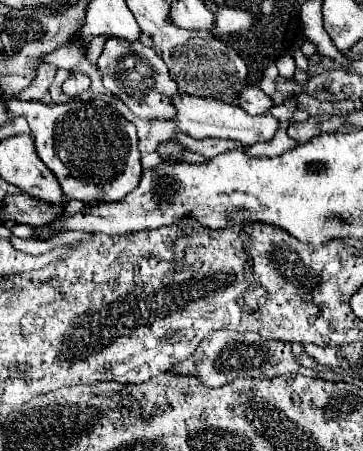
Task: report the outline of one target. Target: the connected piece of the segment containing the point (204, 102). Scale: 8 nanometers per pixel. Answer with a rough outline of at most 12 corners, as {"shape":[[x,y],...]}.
{"shape":[[181,93],[171,97],[177,131],[251,147],[279,127],[235,103]]}

